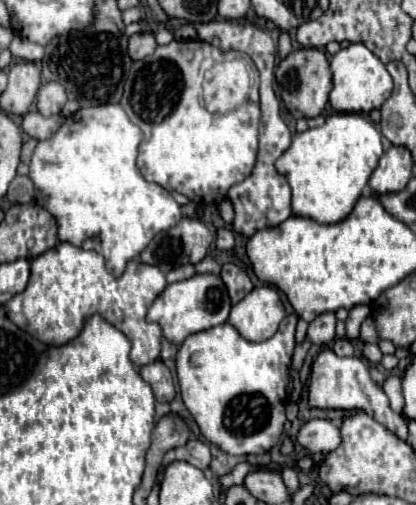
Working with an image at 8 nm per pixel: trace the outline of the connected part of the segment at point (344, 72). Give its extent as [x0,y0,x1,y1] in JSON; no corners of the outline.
[329,43,393,115]

